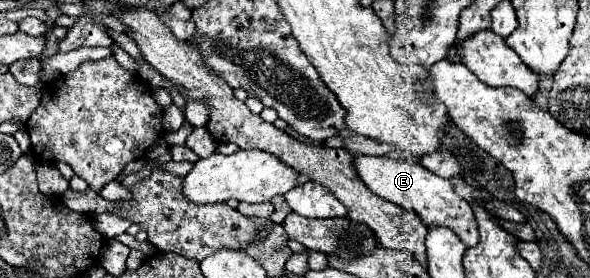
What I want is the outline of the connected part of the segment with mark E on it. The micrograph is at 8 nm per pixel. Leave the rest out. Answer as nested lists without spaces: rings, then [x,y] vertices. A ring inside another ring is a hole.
[[[353,155],[353,167],[359,179],[379,197],[399,203],[401,207],[411,207],[419,213],[423,223],[441,223],[455,231],[465,247],[475,247],[479,243],[477,221],[473,215],[471,205],[461,199],[453,191],[453,183],[449,179],[437,177],[427,171],[421,163],[415,161],[395,161],[389,157],[369,157],[369,155]]]

